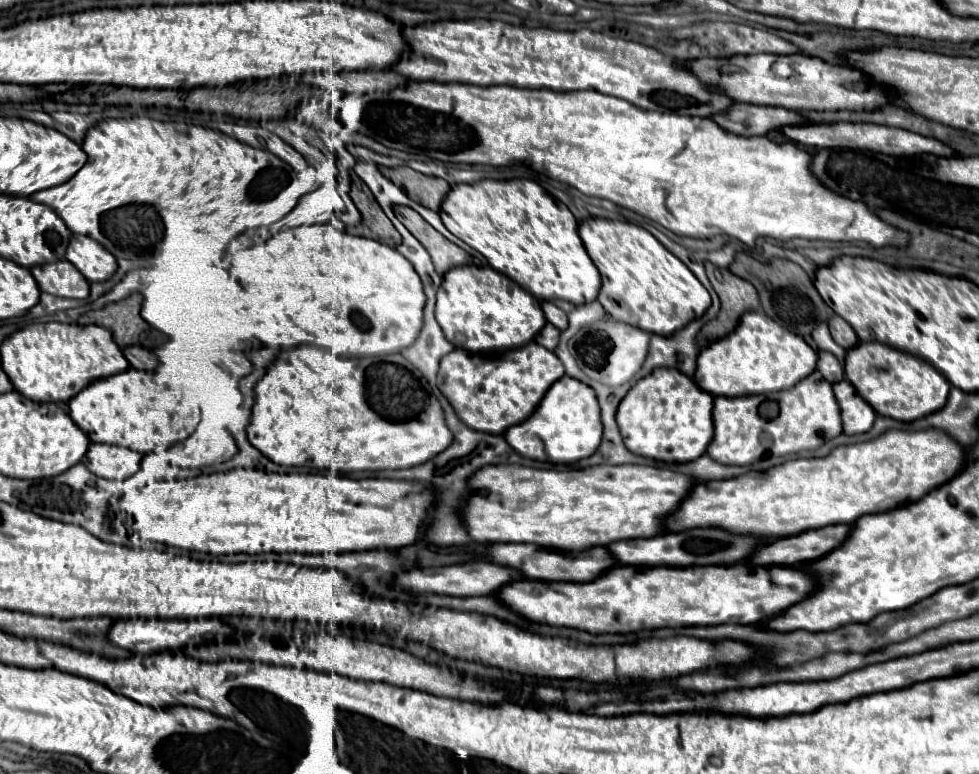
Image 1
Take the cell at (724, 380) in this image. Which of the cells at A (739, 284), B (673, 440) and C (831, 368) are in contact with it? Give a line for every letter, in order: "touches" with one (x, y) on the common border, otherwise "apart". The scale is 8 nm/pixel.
A: touches (732, 330)
B: touches (701, 389)
C: touches (816, 360)

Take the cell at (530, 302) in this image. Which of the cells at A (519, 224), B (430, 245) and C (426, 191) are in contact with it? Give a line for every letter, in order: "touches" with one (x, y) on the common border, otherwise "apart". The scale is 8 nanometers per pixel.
A: touches (515, 282)
B: touches (451, 269)
C: apart

